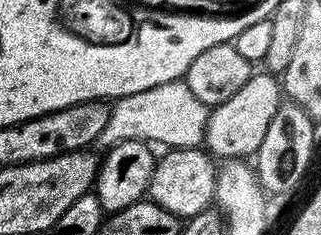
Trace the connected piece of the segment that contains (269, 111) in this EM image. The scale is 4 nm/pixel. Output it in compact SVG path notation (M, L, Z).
M253 73L246 81L246 85L242 85L242 89L234 93L234 97L209 110L203 142L213 156L221 160L243 160L245 157L255 156L263 137L266 136L270 121L273 120L275 111L282 102L281 80L271 73L263 74Z

